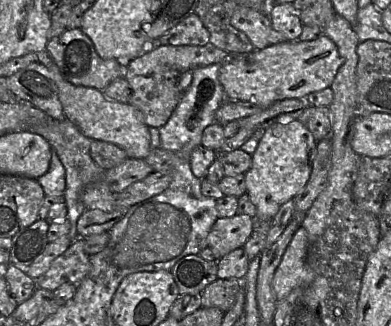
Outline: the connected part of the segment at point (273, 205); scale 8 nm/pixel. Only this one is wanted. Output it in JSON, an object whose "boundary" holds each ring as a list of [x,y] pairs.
{"boundary":[[[292,120],[288,123],[275,122],[265,129],[255,152],[252,154],[251,167],[245,173],[246,194],[257,211],[254,218],[271,221],[285,202],[293,199],[302,191],[310,177],[316,154],[316,144],[311,132],[298,120]]]}

